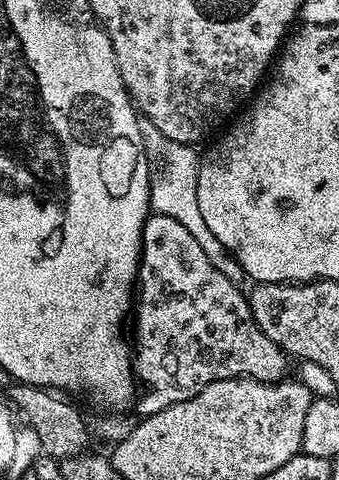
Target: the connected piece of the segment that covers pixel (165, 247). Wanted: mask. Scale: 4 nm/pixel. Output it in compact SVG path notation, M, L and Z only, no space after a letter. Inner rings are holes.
M155 213L149 214L148 219L144 222L142 245L140 246L138 290L134 295L134 319L136 315L134 378L138 384L138 398L135 400L134 407L140 410L139 414L141 416L153 415L170 405L178 405L178 401L186 401L190 397L202 393L202 389L206 389L206 385L210 385L214 381L222 381L223 379L257 379L263 383L278 383L287 376L284 375L287 371L289 374L289 356L284 354L284 350L281 347L274 345L274 341L270 341L270 337L266 337L266 333L262 333L262 329L258 329L258 325L252 319L252 311L248 308L245 292L243 290L240 292L240 290L241 288L237 284L230 281L230 277L226 277L226 273L218 273L218 269L214 269L214 265L210 265L210 257L206 257L206 253L198 245L198 240L194 238L194 233L189 233L181 223L174 221L174 217L166 217Z

